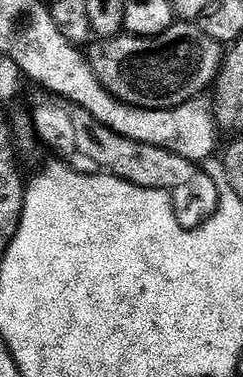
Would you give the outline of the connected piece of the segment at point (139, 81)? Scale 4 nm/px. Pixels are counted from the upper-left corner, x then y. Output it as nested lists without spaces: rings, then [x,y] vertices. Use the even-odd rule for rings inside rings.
[[[185,21],[175,22],[174,26],[159,35],[121,33],[113,39],[95,42],[90,49],[90,64],[98,72],[103,87],[107,87],[120,101],[152,109],[168,109],[205,96],[213,88],[218,73],[222,70],[224,58],[223,44],[215,41],[207,31],[201,31],[194,23]]]

